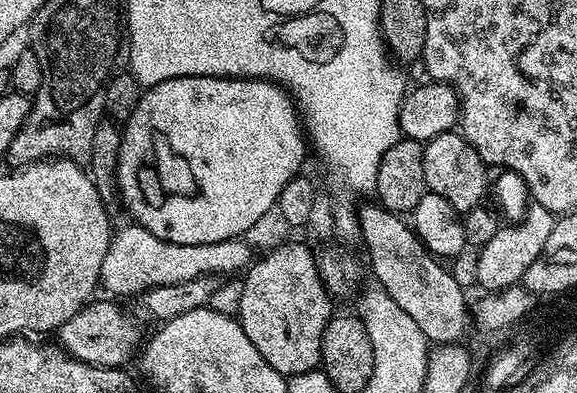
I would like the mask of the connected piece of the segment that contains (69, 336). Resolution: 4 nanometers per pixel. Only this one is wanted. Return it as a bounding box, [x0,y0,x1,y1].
[58,299,142,368]

